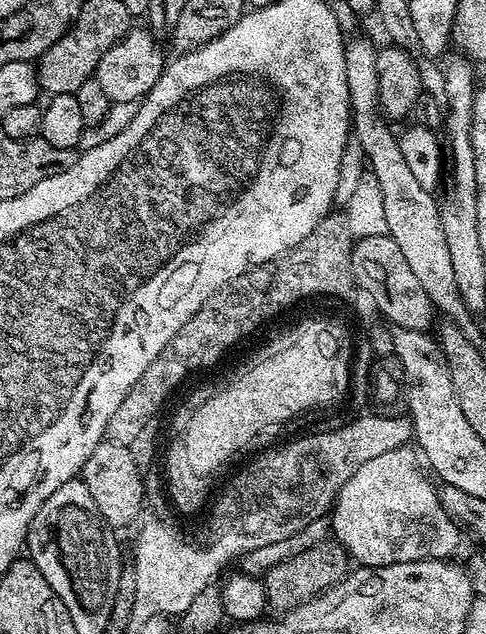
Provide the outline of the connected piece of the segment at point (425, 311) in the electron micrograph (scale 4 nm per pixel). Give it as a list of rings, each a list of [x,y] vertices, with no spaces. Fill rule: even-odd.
[[[372,235],[359,238],[352,247],[353,273],[359,288],[370,297],[376,298],[384,311],[396,319],[402,327],[415,331],[428,331],[432,318],[438,311],[432,306],[430,297],[426,297],[426,289],[422,289],[418,277],[414,277],[414,269],[410,269],[400,246],[389,235]]]

